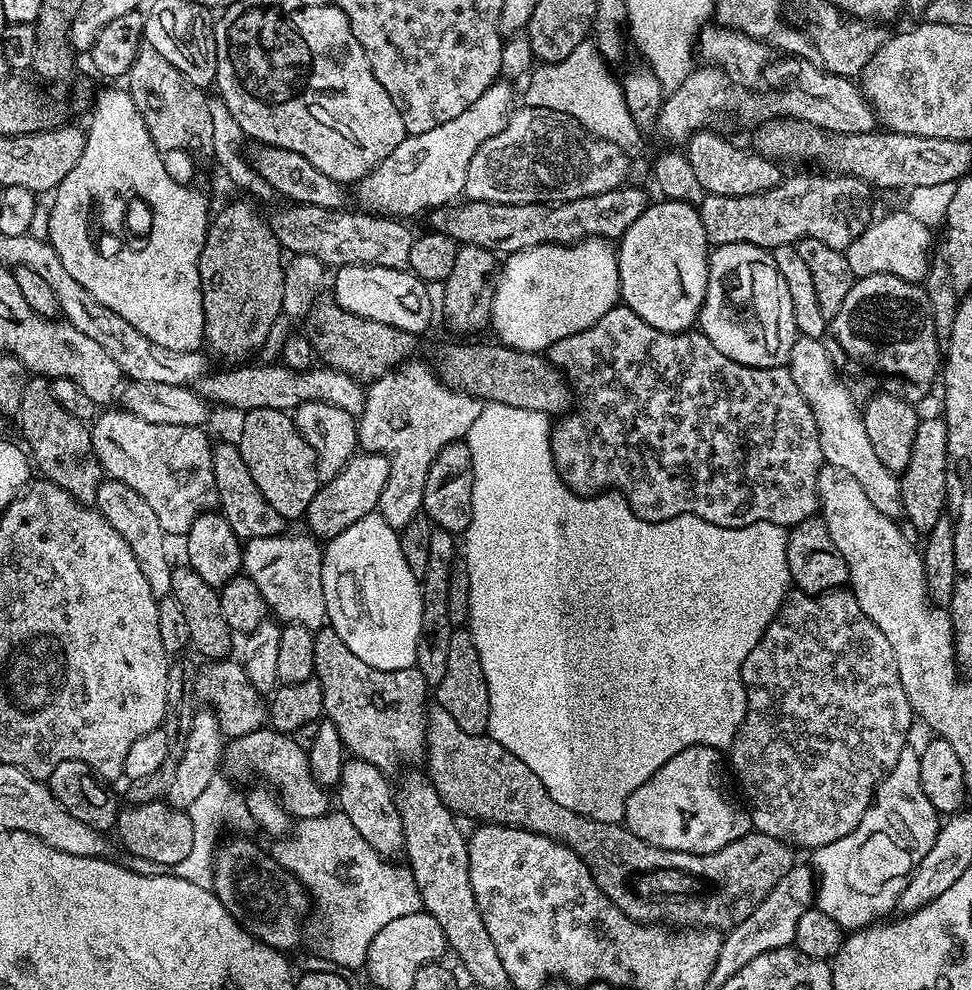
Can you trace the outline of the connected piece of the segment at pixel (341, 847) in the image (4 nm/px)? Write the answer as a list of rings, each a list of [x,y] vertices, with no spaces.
[[[339,810],[329,811],[318,818],[296,820],[290,835],[287,837],[288,860],[286,867],[288,873],[298,877],[301,884],[308,890],[311,903],[320,911],[320,948],[329,960],[329,965],[337,969],[365,967],[368,959],[368,947],[374,942],[374,936],[386,922],[394,922],[394,918],[409,916],[421,911],[418,886],[414,882],[412,873],[407,867],[400,868],[391,859],[385,858],[354,830],[350,818],[346,818]]]

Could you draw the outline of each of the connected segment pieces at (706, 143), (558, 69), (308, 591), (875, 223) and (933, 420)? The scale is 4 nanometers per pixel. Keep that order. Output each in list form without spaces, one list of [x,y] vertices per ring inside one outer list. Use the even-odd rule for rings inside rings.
[[[713,130],[695,132],[686,142],[686,155],[690,167],[694,170],[698,182],[709,196],[722,194],[723,196],[749,196],[766,190],[774,190],[782,179],[781,165],[770,156],[743,148],[724,136],[719,136]]]
[[[591,43],[579,44],[570,58],[557,64],[541,63],[531,69],[523,103],[530,108],[549,108],[570,114],[590,134],[614,142],[619,148],[631,149],[638,126],[626,106],[621,81],[617,77],[615,80],[607,67],[604,57]]]
[[[311,534],[304,536],[271,536],[254,538],[243,545],[243,571],[262,590],[269,613],[284,624],[306,626],[313,634],[325,627],[328,611],[326,598],[322,594],[322,544]]]
[[[907,210],[888,212],[884,217],[873,219],[854,242],[846,249],[853,277],[859,278],[870,274],[894,274],[894,278],[923,281],[928,273],[932,255],[933,229],[918,222]]]
[[[939,416],[921,419],[918,434],[914,434],[914,454],[910,454],[910,466],[900,476],[900,506],[903,515],[916,528],[927,530],[946,514],[948,503],[948,427]]]

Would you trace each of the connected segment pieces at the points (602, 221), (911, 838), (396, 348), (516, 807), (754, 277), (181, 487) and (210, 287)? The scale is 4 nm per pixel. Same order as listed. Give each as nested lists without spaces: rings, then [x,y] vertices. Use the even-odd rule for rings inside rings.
[[[621,186],[577,200],[565,200],[562,204],[507,204],[485,200],[461,199],[443,204],[427,213],[427,227],[454,238],[457,244],[473,244],[488,248],[497,254],[526,250],[543,244],[572,244],[591,236],[619,241],[620,237],[642,218],[648,209],[650,197],[640,188]]]
[[[909,746],[898,754],[898,762],[894,762],[894,770],[884,776],[884,781],[876,788],[872,804],[866,810],[862,822],[846,838],[838,838],[838,842],[830,842],[826,846],[815,849],[815,871],[818,873],[815,907],[820,908],[838,922],[841,930],[859,930],[883,921],[888,911],[896,908],[896,899],[908,885],[908,877],[926,858],[930,846],[934,846],[936,835],[940,833],[941,813],[926,798],[920,781],[920,752]]]
[[[335,302],[322,306],[320,304],[318,312],[319,310],[320,316],[312,314],[307,317],[306,337],[321,365],[345,372],[356,381],[371,382],[413,359],[415,352],[412,351],[416,348],[417,333],[355,316]]]
[[[435,702],[428,706],[428,729],[426,730],[426,775],[431,780],[434,790],[442,798],[442,802],[457,817],[469,816],[475,822],[485,824],[505,824],[507,828],[521,828],[559,840],[590,870],[594,882],[602,890],[622,914],[642,924],[659,924],[661,926],[695,926],[698,928],[714,928],[727,930],[738,926],[738,922],[746,922],[750,914],[778,886],[784,875],[792,869],[794,863],[793,845],[786,840],[779,840],[758,831],[747,832],[742,838],[730,842],[730,846],[722,846],[717,852],[698,854],[697,852],[679,852],[666,850],[658,846],[650,846],[642,838],[638,838],[623,823],[611,824],[598,822],[578,814],[574,810],[566,810],[566,806],[558,806],[554,798],[542,786],[538,774],[522,762],[522,758],[514,758],[506,746],[502,746],[491,736],[475,736],[466,734],[446,710]]]
[[[718,244],[711,249],[706,298],[700,307],[698,328],[714,342],[714,346],[718,346],[718,350],[722,350],[722,354],[726,354],[726,358],[734,358],[734,362],[742,362],[751,368],[783,368],[787,365],[798,335],[794,306],[790,306],[790,290],[786,290],[786,282],[782,274],[778,274],[769,249],[753,244]]]
[[[104,410],[91,421],[92,445],[101,469],[111,479],[126,482],[146,498],[162,530],[169,537],[183,537],[204,512],[215,509],[213,441],[203,427],[158,426],[139,420],[132,412]]]
[[[236,200],[208,221],[208,233],[200,255],[200,285],[204,311],[204,339],[213,357],[221,356],[228,362],[247,361],[251,352],[263,349],[272,329],[277,327],[283,310],[283,282],[285,257],[271,223],[260,217],[260,212],[248,200]]]

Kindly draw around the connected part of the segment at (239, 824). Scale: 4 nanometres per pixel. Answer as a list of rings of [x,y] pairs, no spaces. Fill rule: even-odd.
[[[217,773],[214,778],[210,778],[210,783],[202,790],[200,797],[197,797],[197,801],[193,803],[188,809],[188,817],[190,818],[191,826],[194,829],[194,848],[190,855],[187,856],[179,864],[173,865],[172,874],[176,877],[180,877],[186,880],[186,882],[191,882],[194,886],[202,886],[203,888],[211,888],[213,884],[213,857],[216,848],[219,847],[221,838],[223,837],[222,832],[225,829],[234,830],[236,834],[248,834],[255,829],[255,824],[253,822],[253,815],[250,814],[248,799],[245,793],[240,792],[238,789],[234,788],[233,784],[226,778],[223,777],[223,773]]]

